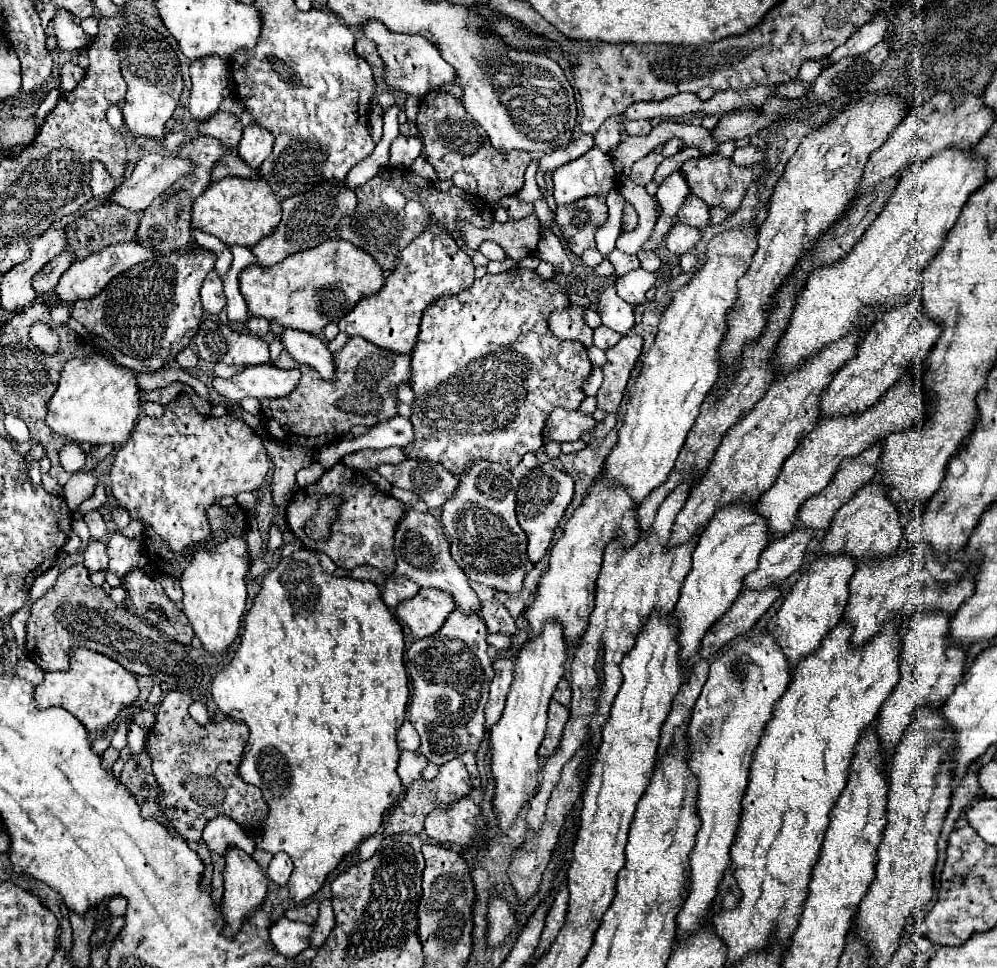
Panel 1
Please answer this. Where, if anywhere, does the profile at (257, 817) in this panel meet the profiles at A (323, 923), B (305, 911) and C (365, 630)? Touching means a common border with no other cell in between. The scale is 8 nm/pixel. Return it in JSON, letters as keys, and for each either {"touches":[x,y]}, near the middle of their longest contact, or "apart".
{"A":"apart","B":"apart","C":{"touches":[240,774]}}

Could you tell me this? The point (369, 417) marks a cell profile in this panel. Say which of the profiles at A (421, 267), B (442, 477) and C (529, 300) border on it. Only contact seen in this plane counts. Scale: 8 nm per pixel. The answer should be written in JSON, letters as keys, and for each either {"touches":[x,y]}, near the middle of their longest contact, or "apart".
{"A":{"touches":[379,346]},"B":"apart","C":{"touches":[409,369]}}

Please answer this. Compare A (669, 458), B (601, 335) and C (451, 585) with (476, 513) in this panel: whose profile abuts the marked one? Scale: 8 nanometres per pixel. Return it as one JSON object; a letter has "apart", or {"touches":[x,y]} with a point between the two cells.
{"A":"apart","B":"apart","C":{"touches":[451,555]}}

